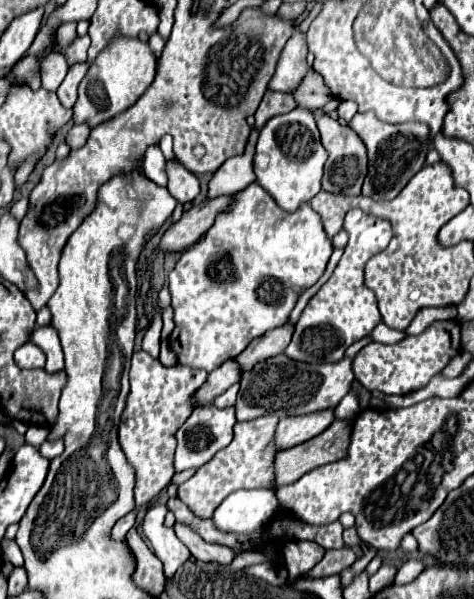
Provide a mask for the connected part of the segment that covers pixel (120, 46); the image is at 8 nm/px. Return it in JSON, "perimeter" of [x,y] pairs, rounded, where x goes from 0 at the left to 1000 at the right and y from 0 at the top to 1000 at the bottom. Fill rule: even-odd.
{"perimeter":[[[243,55],[243,65],[234,65],[213,92],[205,92],[205,98],[188,109],[184,125],[167,139],[167,165],[154,179],[158,205],[188,205],[188,212],[200,212],[276,179],[323,139],[327,102],[331,95],[310,68]]]}

